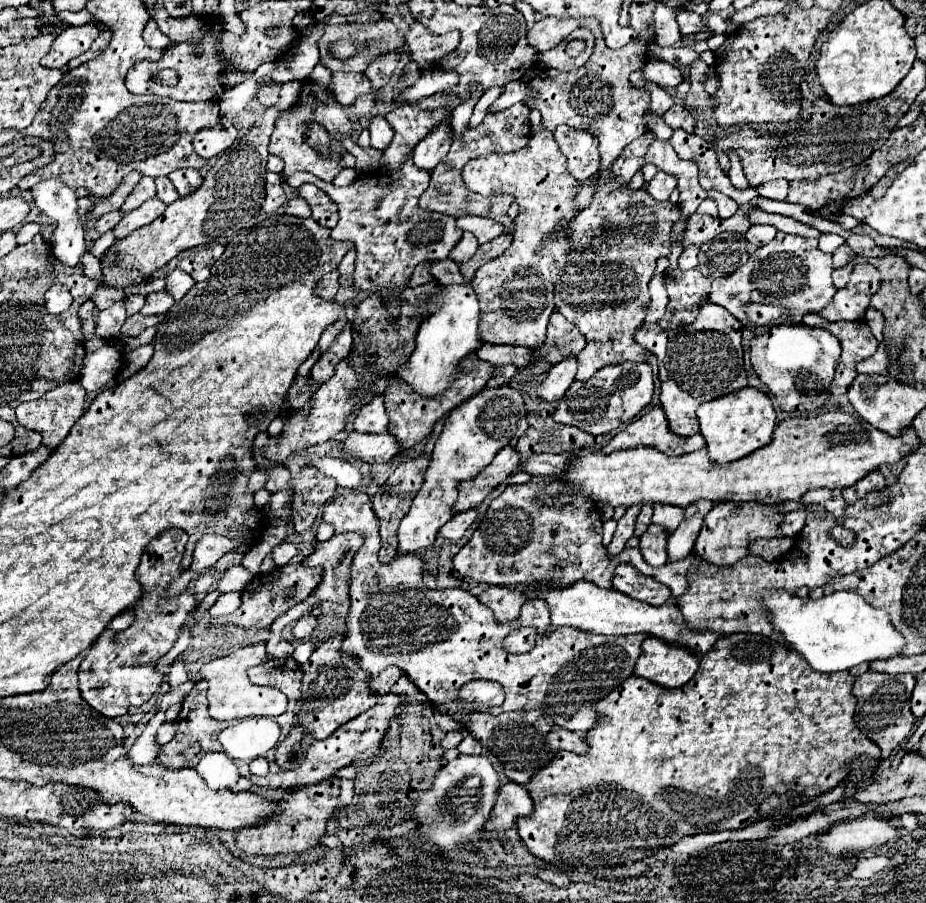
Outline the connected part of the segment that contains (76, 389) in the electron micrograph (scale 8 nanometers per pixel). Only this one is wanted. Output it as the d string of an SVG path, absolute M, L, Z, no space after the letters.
M68 381L62 383L54 389L50 389L46 395L42 395L36 401L28 401L16 407L16 419L26 427L42 433L42 443L48 447L58 447L62 439L70 433L72 425L78 421L78 417L84 413L84 401L86 401L86 391L78 381Z

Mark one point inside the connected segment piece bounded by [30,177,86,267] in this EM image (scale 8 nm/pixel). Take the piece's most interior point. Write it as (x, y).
(52, 195)

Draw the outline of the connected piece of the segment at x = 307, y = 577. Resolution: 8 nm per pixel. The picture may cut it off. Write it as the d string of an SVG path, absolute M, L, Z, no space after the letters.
M284 565L278 567L270 575L256 575L252 583L242 591L242 605L234 613L234 621L238 621L240 627L254 627L254 629L266 629L274 623L276 617L286 613L290 607L304 601L322 581L322 567L296 567L296 565Z

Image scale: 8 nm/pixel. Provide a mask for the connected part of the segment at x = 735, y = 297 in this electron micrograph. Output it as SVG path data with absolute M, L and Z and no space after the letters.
M778 233L774 241L758 247L750 255L750 259L744 267L730 273L728 277L714 279L706 301L728 309L732 315L738 317L738 321L742 325L746 323L746 327L750 327L756 335L762 335L768 331L768 327L750 325L746 313L742 311L744 303L754 301L754 303L786 307L786 313L778 321L774 321L774 323L782 323L788 317L794 317L794 321L800 321L802 315L820 311L834 297L834 293L836 293L836 287L832 283L832 255L822 253L818 249L818 239Z

